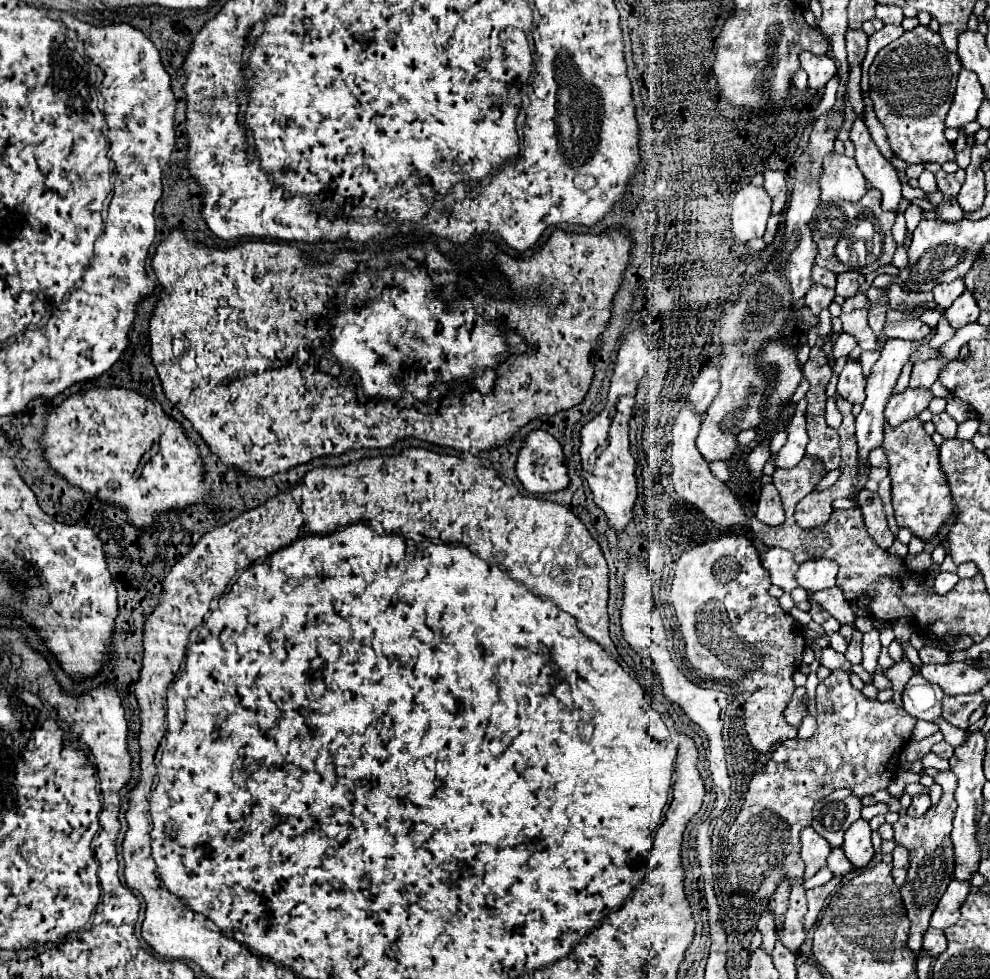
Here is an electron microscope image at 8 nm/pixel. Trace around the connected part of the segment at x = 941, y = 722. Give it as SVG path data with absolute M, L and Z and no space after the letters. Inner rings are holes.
M942 716L934 720L934 723L938 725L939 730L944 735L945 740L954 748L956 748L956 746L960 746L960 744L963 744L965 742L966 731L949 724L943 719Z

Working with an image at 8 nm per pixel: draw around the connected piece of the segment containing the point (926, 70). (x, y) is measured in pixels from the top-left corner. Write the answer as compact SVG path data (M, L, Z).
M918 26L884 46L870 66L870 98L874 114L888 134L896 158L908 164L954 160L954 148L944 136L944 118L952 104L960 60L948 52L938 32Z

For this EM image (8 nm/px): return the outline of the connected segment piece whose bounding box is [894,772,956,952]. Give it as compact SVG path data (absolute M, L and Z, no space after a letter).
M938 772L936 782L942 784L942 790L944 790L938 806L932 806L920 818L910 818L906 810L902 809L898 822L894 824L896 844L906 846L910 852L910 868L908 868L906 882L902 886L902 898L904 898L906 914L910 920L910 934L908 934L906 946L912 952L920 950L922 936L930 924L930 916L932 916L938 900L942 898L942 894L950 882L950 874L954 870L954 848L952 848L950 832L952 832L952 818L954 818L954 810L956 810L956 800L954 800L956 776L952 772Z

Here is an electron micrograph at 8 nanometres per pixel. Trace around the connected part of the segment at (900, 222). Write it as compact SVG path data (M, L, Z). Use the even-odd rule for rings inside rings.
M897 214L895 223L892 227L892 236L897 246L904 243L906 238L906 221L903 214Z

